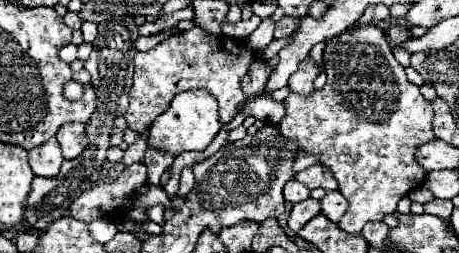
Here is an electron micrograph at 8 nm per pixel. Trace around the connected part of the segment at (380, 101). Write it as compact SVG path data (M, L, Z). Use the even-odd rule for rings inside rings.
M355 25L345 33L329 39L323 63L327 65L327 85L309 97L291 93L283 101L287 113L281 119L279 131L289 139L297 139L299 151L315 153L319 161L331 169L339 183L341 195L349 201L349 209L341 217L339 227L357 235L365 223L381 221L387 213L395 213L399 199L423 183L427 173L415 161L415 149L435 137L431 131L433 109L421 95L419 87L407 81L405 69L395 61L381 27Z

